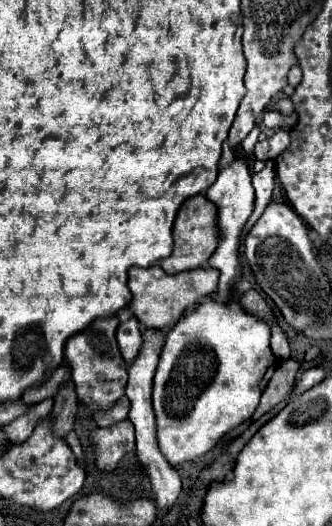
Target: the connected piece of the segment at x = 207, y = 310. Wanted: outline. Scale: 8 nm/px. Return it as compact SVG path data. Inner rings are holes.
M211 299L201 301L167 331L167 339L153 379L153 411L159 451L173 467L205 455L225 433L251 419L259 405L259 397L277 367L269 339L269 325L253 313L247 313L243 305L233 299L225 303Z

